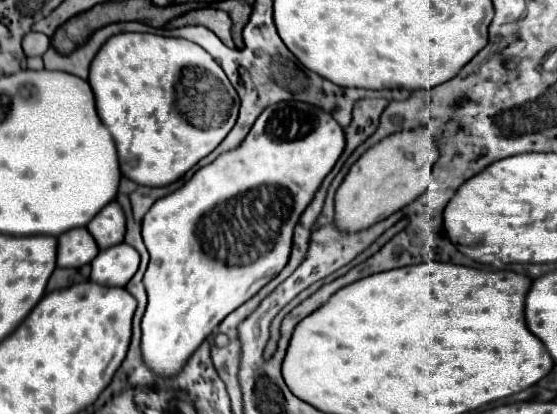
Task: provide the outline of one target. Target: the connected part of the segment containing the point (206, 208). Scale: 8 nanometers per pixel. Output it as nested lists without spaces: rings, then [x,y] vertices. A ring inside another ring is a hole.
[[[281,101],[275,103],[271,107],[267,107],[259,119],[255,121],[255,125],[251,127],[249,135],[245,137],[245,141],[241,143],[241,147],[219,155],[213,163],[201,167],[199,171],[195,171],[195,175],[177,191],[173,191],[167,197],[161,197],[159,201],[153,203],[153,207],[147,211],[147,215],[143,217],[143,241],[147,245],[147,251],[151,255],[149,267],[145,271],[143,277],[143,285],[147,289],[147,311],[143,315],[141,321],[141,329],[143,329],[143,337],[141,337],[141,355],[143,355],[143,363],[147,365],[147,369],[151,373],[155,373],[157,377],[163,379],[171,379],[177,377],[183,367],[187,365],[187,361],[193,357],[193,353],[201,347],[201,343],[213,333],[213,329],[237,307],[241,307],[245,301],[249,301],[263,285],[267,285],[287,263],[289,253],[291,253],[291,237],[293,237],[293,227],[299,221],[301,213],[305,211],[305,207],[309,205],[309,201],[313,199],[313,193],[319,189],[321,181],[325,179],[325,175],[335,167],[337,159],[341,157],[345,149],[345,131],[343,127],[323,109],[311,105],[311,103],[303,103],[303,101]]]

